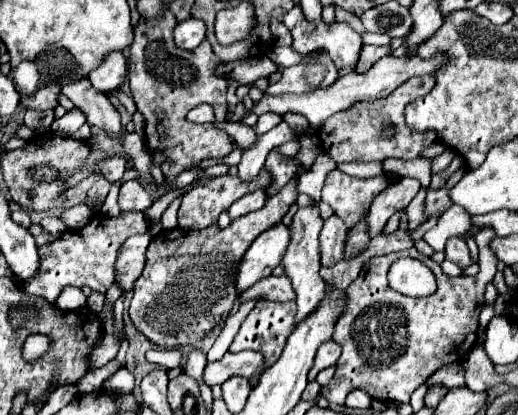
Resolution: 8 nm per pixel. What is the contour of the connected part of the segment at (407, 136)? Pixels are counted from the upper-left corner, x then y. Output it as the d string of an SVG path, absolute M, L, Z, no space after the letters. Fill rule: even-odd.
M424 79L424 83L410 83L408 91L400 91L398 97L386 97L380 101L360 101L354 103L350 109L340 111L326 119L326 123L320 127L320 141L322 149L336 161L384 161L388 157L398 159L416 159L424 147L436 141L436 131L412 131L404 121L404 109L408 103L412 103L418 97L424 97L432 91L436 85L436 79ZM392 127L394 133L390 139L382 137L382 129Z

